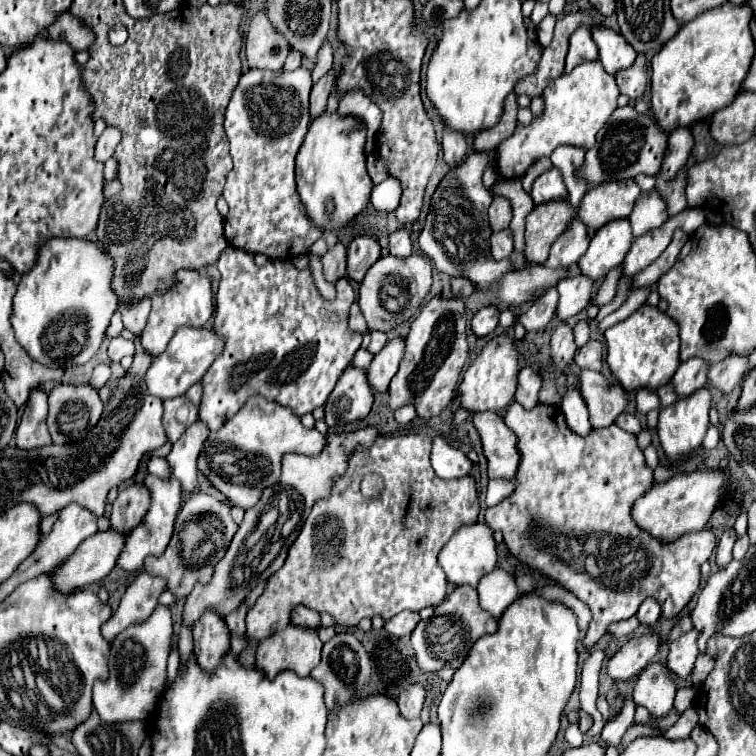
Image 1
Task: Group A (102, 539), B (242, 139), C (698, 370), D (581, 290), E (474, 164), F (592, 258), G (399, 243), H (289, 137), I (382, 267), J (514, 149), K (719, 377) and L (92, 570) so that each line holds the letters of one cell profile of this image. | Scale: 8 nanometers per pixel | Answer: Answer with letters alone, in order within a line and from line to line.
A L
B H
C
D
E
F
G
I
J
K

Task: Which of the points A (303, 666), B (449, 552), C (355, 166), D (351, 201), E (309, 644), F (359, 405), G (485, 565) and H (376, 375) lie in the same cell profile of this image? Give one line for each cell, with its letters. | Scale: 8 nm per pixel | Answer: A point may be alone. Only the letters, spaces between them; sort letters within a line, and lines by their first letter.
A E
B G
C D
F
H

